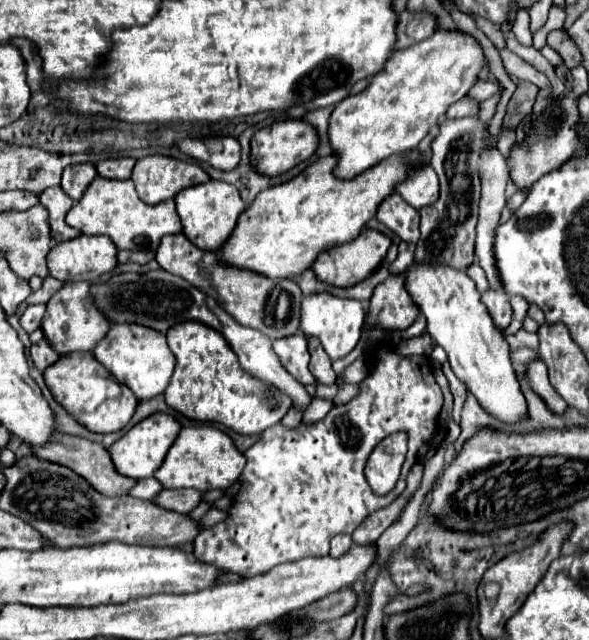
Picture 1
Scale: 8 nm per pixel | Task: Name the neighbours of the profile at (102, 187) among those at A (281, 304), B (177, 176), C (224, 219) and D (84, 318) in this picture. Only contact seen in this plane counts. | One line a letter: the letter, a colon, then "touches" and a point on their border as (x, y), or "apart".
A: touches (164, 236)
B: touches (144, 200)
C: touches (178, 215)
D: apart

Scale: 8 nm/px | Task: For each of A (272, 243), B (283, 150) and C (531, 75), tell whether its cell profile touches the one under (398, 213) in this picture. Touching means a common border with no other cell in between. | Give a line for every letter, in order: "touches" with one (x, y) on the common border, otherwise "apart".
A: touches (381, 203)
B: apart
C: apart

